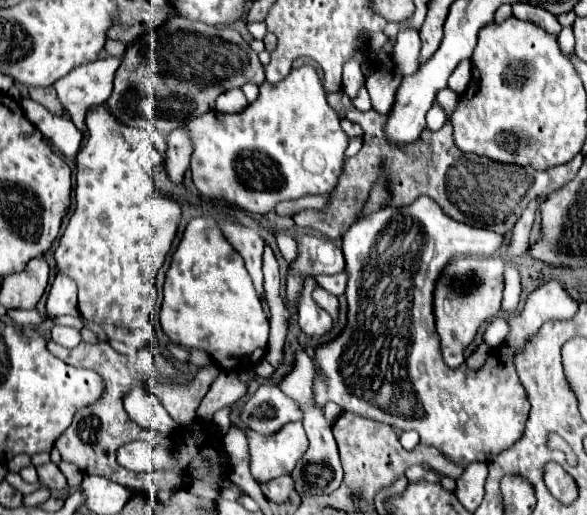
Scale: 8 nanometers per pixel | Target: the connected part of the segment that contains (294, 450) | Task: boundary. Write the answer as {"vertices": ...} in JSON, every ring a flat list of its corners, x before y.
{"vertices":[[290,422,272,436,262,436,248,430,250,442,250,470,256,482,270,482,274,478,292,474,298,458,308,450,308,438,302,422]]}

